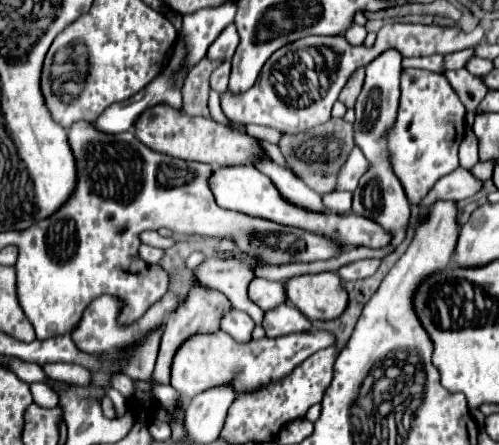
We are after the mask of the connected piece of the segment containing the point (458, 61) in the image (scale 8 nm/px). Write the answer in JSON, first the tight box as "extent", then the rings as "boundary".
{"extent":[444,49,474,69],"boundary":[[[474,49],[450,53],[444,57],[444,65],[446,65],[446,69],[462,69],[462,67],[466,67],[466,61],[470,61],[472,55],[474,55]]]}

